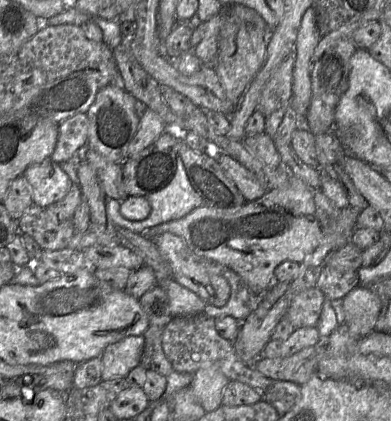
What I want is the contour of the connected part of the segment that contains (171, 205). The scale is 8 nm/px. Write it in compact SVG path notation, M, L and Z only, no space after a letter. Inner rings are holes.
M179 156L176 159L175 174L167 187L150 194L147 198L151 212L146 219L140 221L130 221L122 217L121 202L108 198L105 210L109 224L143 234L150 228L178 220L204 204L193 189Z

